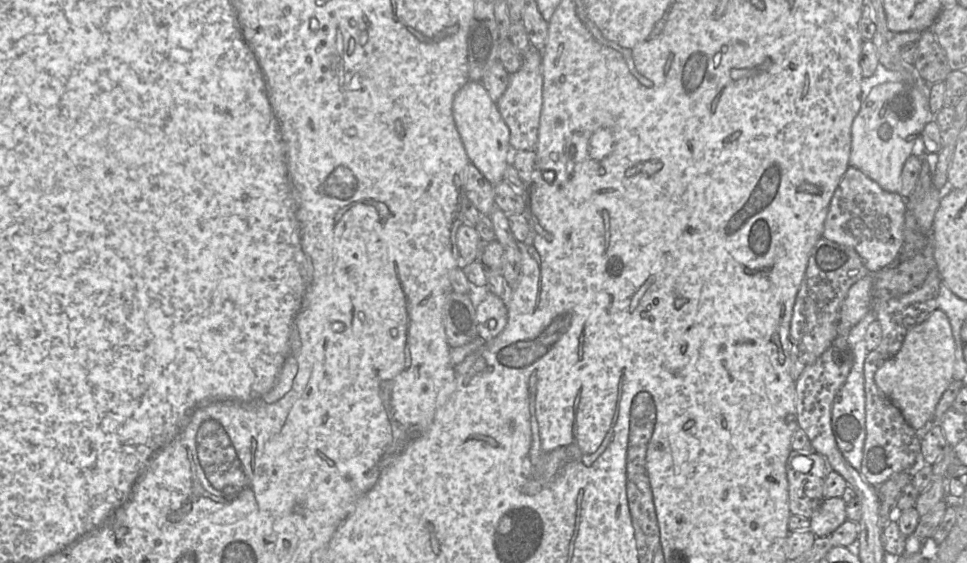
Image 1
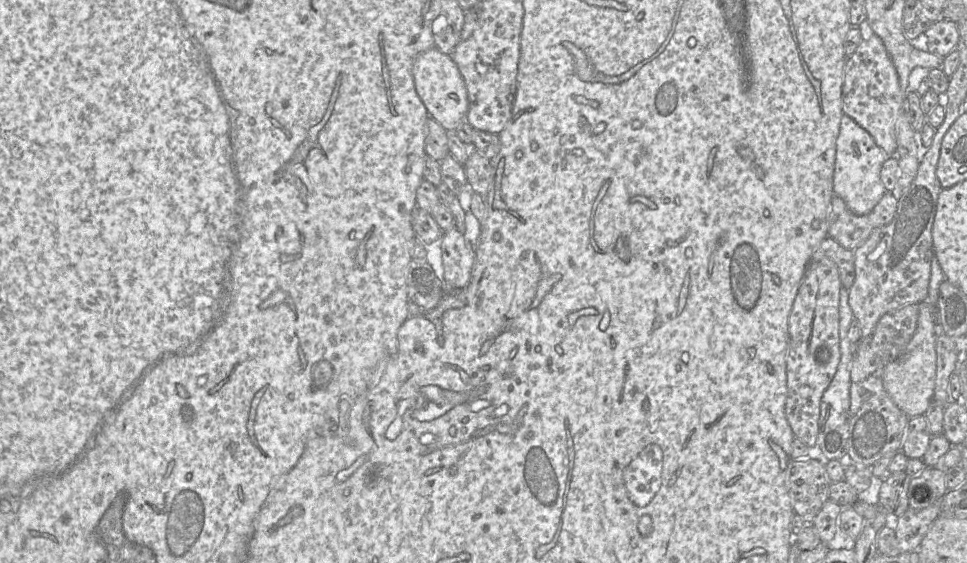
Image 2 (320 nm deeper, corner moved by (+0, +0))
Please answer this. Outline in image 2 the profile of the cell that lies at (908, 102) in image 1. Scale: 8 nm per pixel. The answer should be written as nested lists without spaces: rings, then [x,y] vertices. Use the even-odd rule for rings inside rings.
[[[843,114],[836,141],[836,158],[833,175],[833,192],[839,196],[855,215],[869,214],[886,193],[880,178],[882,165],[888,156],[876,145],[870,134],[851,117]]]

